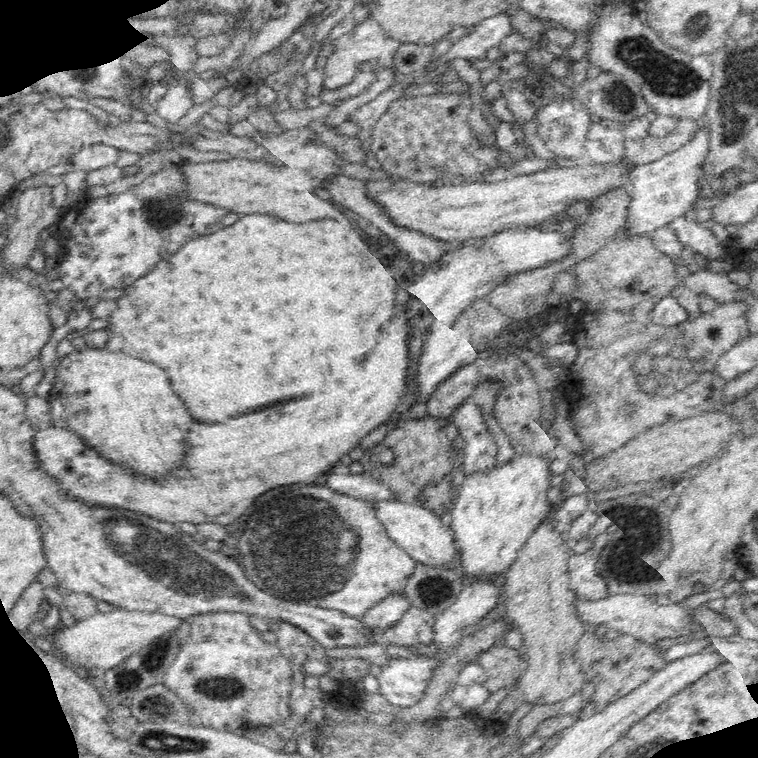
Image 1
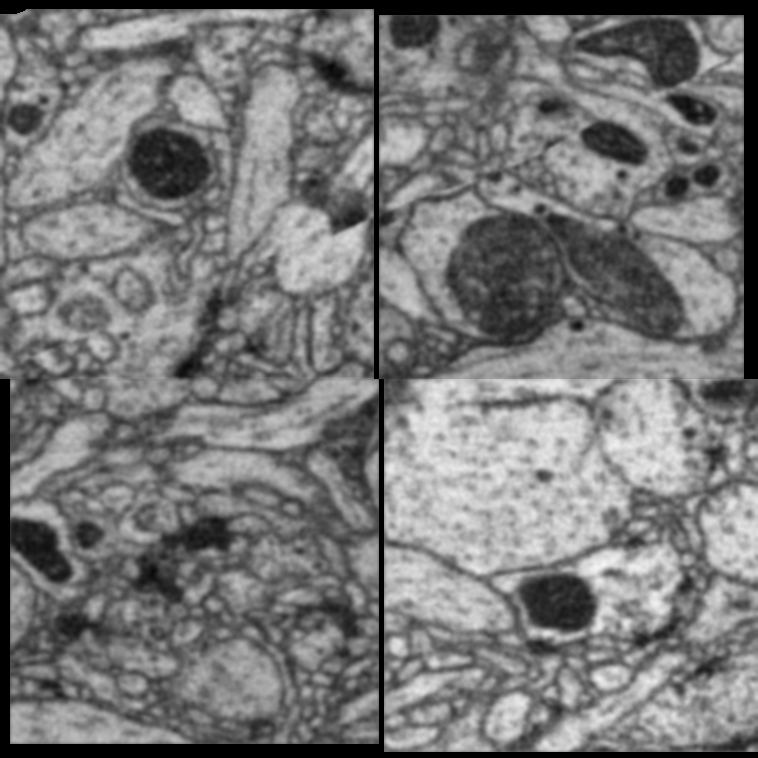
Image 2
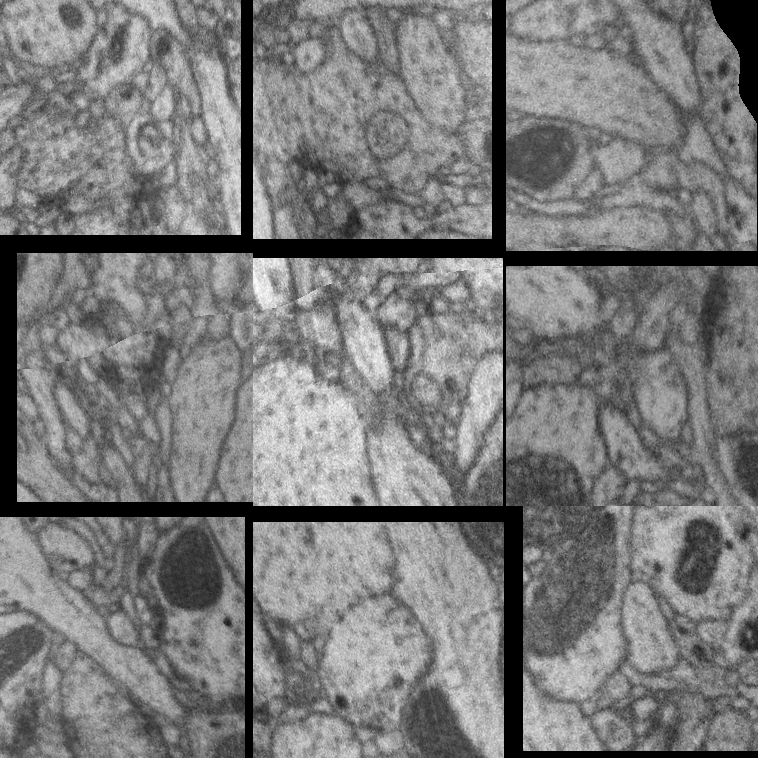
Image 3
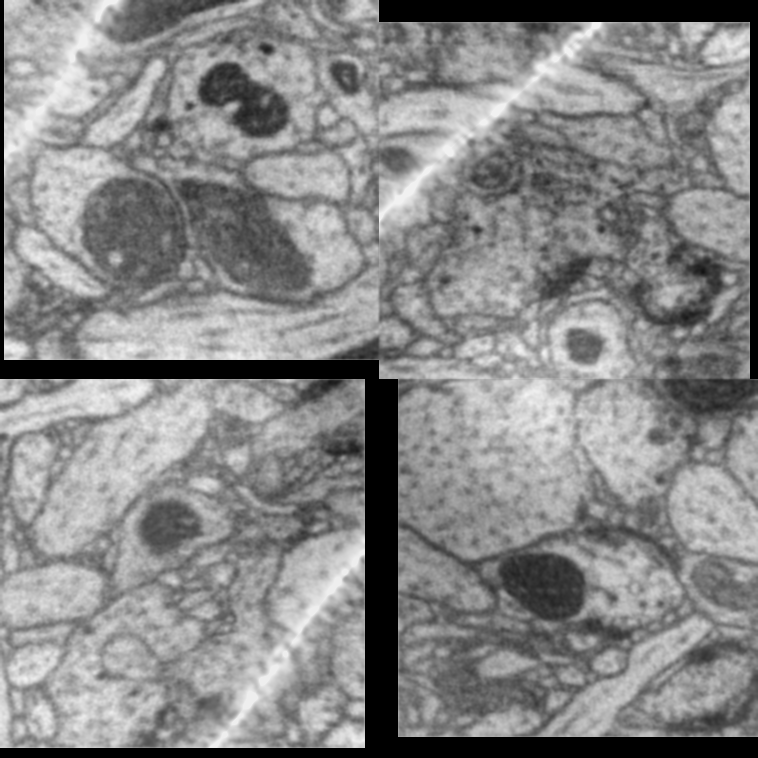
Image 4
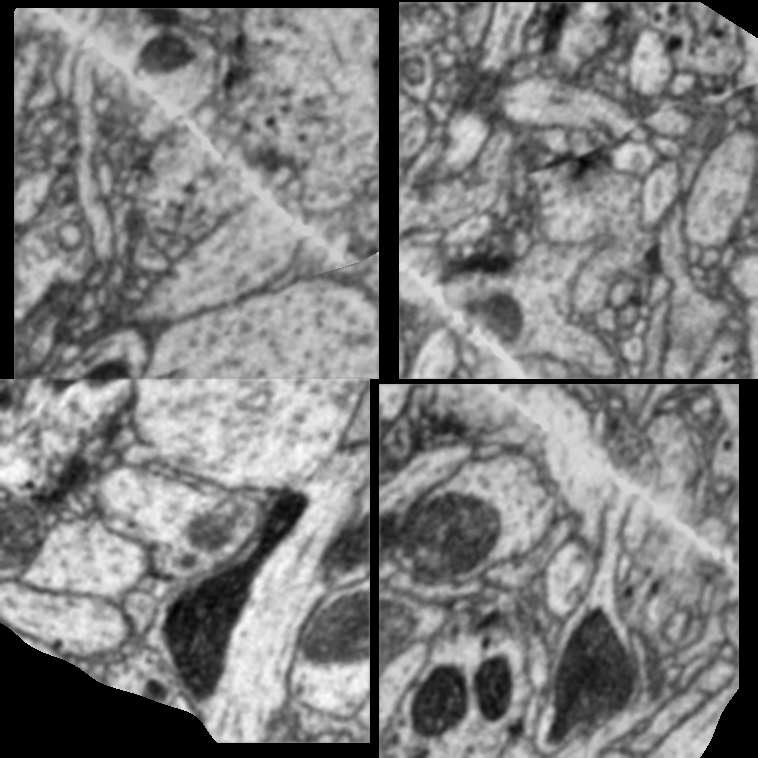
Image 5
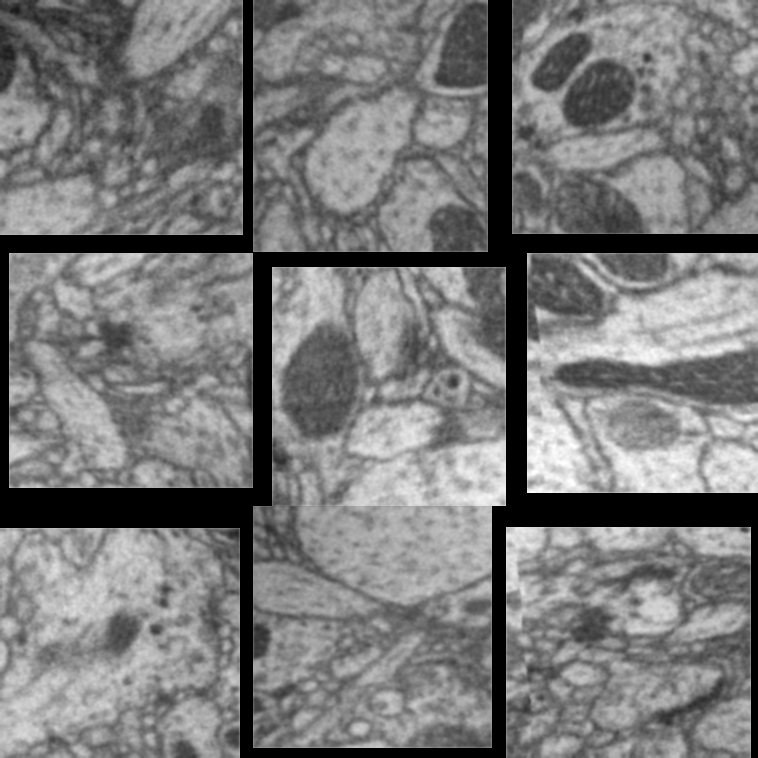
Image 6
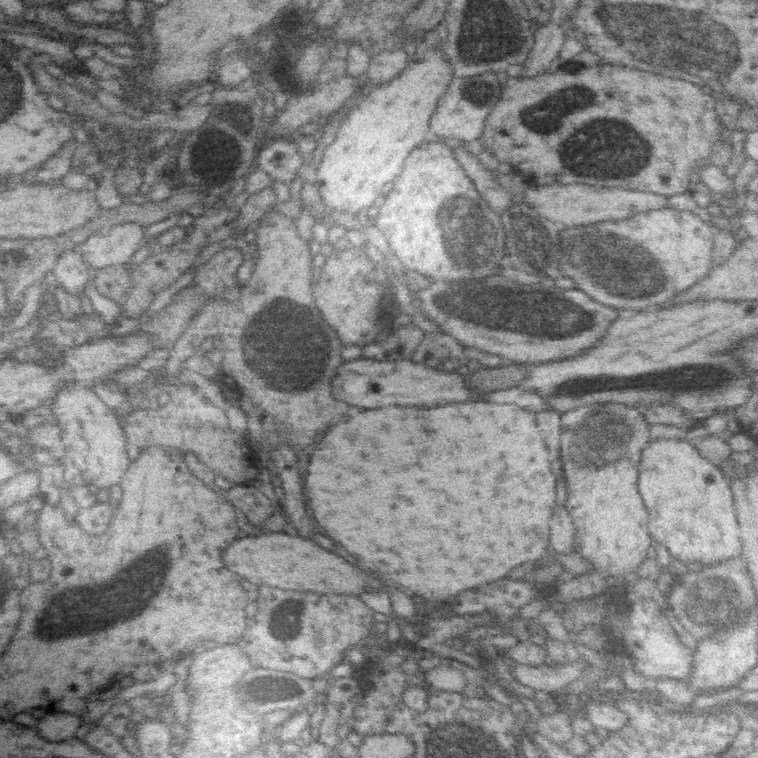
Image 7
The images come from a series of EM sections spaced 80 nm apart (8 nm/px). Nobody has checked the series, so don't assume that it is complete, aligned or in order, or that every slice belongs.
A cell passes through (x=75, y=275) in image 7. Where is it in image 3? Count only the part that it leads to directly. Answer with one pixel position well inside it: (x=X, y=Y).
(x=306, y=56)

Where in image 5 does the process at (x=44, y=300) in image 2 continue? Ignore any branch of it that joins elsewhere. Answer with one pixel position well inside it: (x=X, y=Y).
(x=660, y=187)

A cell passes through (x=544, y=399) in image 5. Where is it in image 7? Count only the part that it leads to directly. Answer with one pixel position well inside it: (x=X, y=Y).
(x=371, y=146)

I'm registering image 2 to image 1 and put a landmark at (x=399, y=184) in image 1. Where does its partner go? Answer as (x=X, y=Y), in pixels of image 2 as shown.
(x=318, y=518)

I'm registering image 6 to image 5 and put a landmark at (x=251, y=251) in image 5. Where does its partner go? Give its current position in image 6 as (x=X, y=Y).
(x=293, y=590)

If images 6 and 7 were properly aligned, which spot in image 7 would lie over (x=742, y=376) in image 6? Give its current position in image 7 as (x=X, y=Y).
(x=707, y=380)

